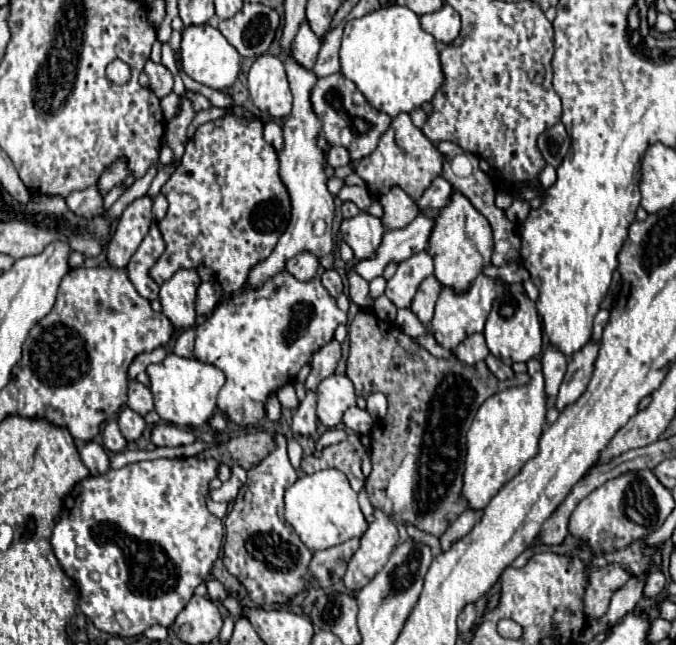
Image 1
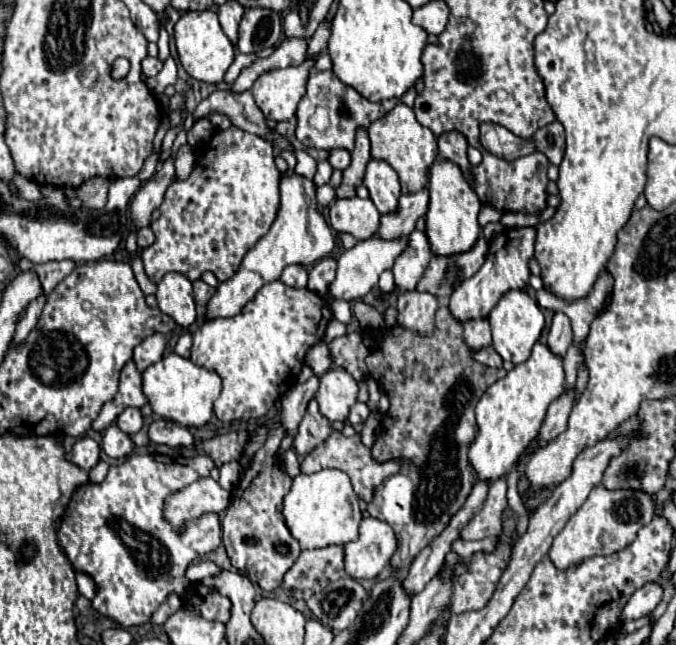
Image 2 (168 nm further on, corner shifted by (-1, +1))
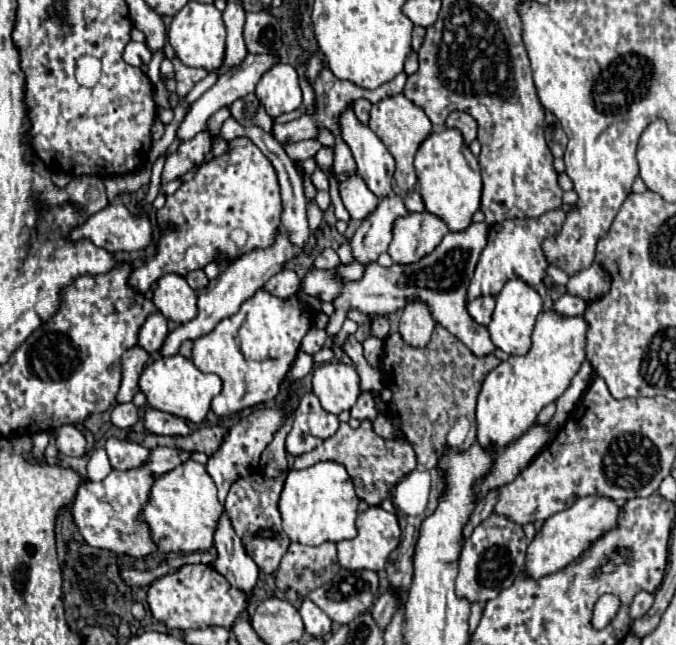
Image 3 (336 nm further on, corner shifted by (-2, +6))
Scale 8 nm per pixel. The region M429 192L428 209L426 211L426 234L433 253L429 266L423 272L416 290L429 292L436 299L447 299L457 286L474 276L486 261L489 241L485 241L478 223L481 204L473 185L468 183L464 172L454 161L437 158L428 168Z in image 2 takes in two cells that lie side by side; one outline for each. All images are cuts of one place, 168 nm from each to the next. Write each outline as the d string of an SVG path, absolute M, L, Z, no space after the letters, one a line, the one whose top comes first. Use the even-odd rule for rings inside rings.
M437 158L428 168L429 192L428 209L426 211L426 234L428 235L433 255L451 256L467 252L476 244L481 233L478 213L481 204L473 185L468 183L464 172L454 161Z
M480 235L476 244L467 252L451 256L433 255L415 289L418 292L429 292L439 300L447 299L459 284L474 276L483 266L488 248L489 241Z

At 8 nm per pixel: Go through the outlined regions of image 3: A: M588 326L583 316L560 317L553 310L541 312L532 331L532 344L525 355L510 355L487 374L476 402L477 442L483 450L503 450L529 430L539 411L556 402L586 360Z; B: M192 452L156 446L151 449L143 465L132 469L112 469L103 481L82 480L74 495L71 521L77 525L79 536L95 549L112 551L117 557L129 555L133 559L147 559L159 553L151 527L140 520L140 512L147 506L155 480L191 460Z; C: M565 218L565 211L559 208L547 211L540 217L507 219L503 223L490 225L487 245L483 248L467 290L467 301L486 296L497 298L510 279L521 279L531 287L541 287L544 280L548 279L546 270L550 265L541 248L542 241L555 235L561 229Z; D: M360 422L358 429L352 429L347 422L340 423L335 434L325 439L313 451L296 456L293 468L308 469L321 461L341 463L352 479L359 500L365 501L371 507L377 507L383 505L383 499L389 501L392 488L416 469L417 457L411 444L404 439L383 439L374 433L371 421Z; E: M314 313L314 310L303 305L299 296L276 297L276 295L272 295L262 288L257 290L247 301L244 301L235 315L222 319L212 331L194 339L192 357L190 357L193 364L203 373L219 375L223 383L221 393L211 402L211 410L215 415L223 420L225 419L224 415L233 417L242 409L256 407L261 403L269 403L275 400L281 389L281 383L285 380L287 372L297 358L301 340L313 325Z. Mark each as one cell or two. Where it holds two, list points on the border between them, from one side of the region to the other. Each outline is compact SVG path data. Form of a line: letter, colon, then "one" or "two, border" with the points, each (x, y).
A: one
B: one
C: one
D: one
E: one

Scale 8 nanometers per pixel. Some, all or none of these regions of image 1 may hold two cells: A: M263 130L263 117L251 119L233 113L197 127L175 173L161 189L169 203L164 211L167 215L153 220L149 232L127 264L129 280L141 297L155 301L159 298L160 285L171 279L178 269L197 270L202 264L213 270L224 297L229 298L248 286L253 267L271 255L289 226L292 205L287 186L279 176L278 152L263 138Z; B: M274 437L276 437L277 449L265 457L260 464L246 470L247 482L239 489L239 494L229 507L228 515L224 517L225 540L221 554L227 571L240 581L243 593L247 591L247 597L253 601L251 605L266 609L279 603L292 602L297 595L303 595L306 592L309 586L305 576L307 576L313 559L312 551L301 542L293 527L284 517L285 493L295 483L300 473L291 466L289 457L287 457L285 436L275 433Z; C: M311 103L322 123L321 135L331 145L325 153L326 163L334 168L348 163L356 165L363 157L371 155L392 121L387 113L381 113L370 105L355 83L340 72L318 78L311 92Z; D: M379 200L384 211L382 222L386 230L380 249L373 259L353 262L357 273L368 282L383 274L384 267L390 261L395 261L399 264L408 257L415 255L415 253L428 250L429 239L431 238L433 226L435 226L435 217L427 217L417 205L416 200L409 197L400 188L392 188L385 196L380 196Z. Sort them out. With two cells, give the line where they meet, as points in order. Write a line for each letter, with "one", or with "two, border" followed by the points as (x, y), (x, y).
A: two, border (158, 219), (157, 224), (165, 248), (148, 273), (159, 286)
B: one
C: two, border (331, 146), (342, 146), (348, 152), (351, 162)
D: two, border (422, 212), (404, 227), (386, 230)

